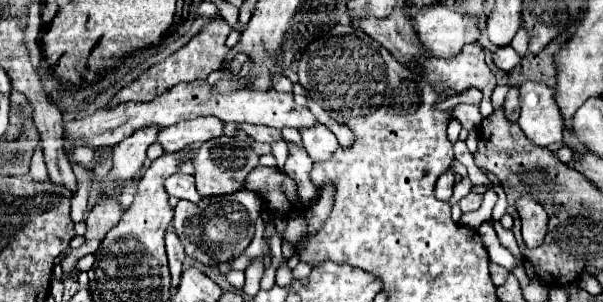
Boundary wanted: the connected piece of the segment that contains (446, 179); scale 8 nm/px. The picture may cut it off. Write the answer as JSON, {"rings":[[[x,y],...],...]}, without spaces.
{"rings":[[[446,170],[436,182],[436,198],[438,200],[450,200],[452,188],[454,188],[454,174],[452,174],[452,170]]]}

